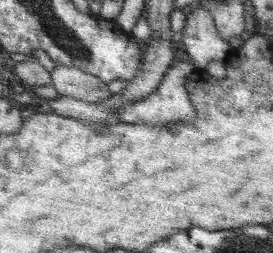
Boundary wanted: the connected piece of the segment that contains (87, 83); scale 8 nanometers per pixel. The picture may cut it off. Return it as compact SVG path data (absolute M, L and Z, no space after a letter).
M58 66L50 74L53 88L60 95L87 102L99 102L111 95L107 83L83 70Z

